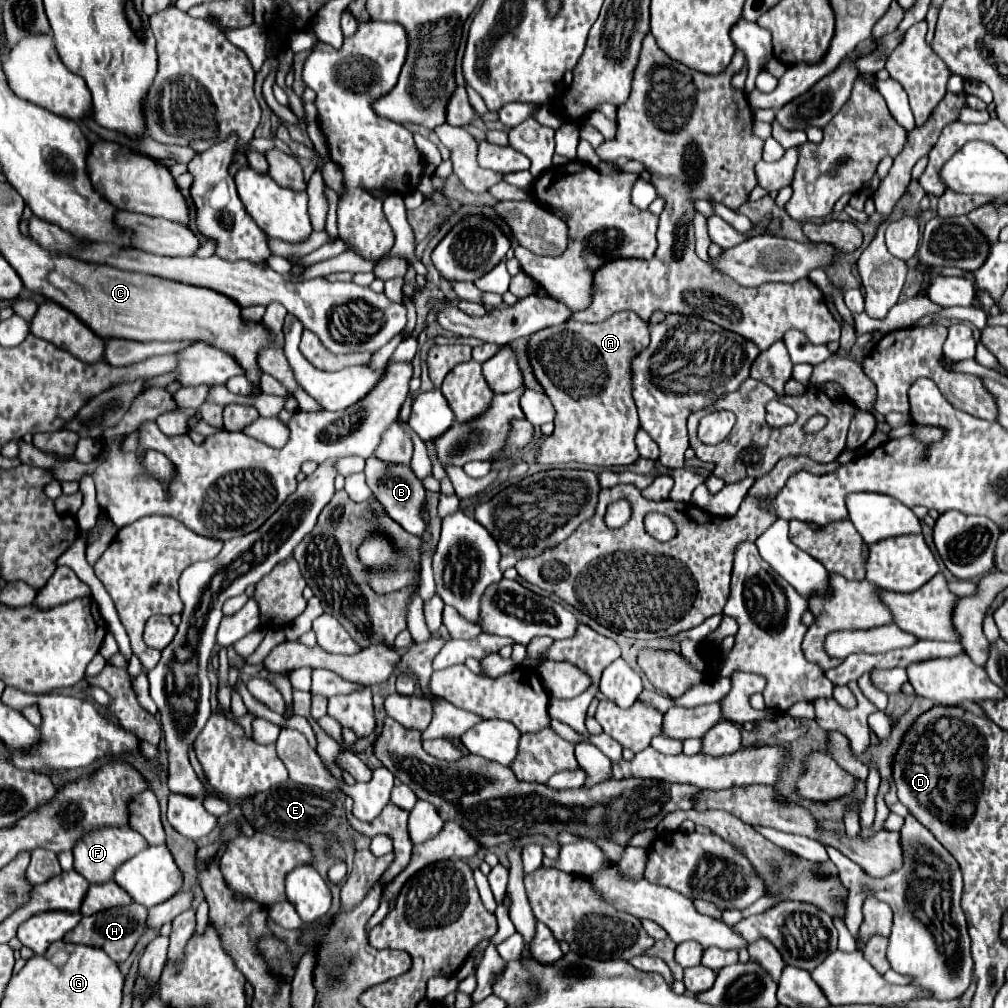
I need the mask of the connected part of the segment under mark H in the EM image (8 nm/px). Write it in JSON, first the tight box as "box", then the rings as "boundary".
{"box":[64,903,148,965],"boundary":[[[140,903],[112,907],[112,909],[100,911],[96,915],[84,917],[72,931],[66,933],[64,941],[66,943],[82,943],[82,945],[90,945],[90,947],[102,949],[104,953],[108,953],[120,965],[120,963],[124,963],[128,959],[128,955],[132,953],[136,943],[146,933],[146,917],[148,917],[148,909],[142,907]]]}

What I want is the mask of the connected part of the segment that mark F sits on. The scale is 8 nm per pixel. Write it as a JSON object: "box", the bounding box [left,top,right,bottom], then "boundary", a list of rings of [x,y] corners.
{"box":[72,825,148,883],"boundary":[[[128,825],[124,827],[100,827],[96,831],[90,831],[86,835],[82,835],[82,839],[74,845],[72,853],[74,853],[74,871],[78,871],[88,883],[102,883],[102,881],[110,881],[114,877],[114,871],[128,859],[132,859],[134,855],[138,855],[140,851],[144,851],[148,847],[146,839],[130,829]]]}

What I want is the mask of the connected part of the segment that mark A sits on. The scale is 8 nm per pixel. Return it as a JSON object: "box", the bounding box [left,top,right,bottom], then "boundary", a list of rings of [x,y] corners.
{"box":[528,311,648,467],"boundary":[[[632,311],[614,313],[596,325],[570,319],[530,335],[528,359],[532,373],[556,409],[556,429],[540,443],[534,463],[578,461],[598,467],[620,467],[638,459],[634,435],[640,423],[630,395],[630,361],[646,341],[648,323],[642,323]]]}

